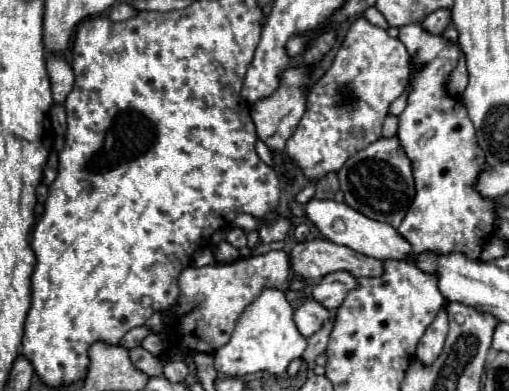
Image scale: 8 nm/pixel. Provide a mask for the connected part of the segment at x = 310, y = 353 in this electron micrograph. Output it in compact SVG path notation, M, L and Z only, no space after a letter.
M330 316L330 318L322 324L322 328L308 338L308 348L306 348L304 356L302 356L306 362L314 362L314 358L324 352L324 348L326 348L326 344L328 344L328 338L330 338L330 332L332 332L332 326L334 326L334 316Z

